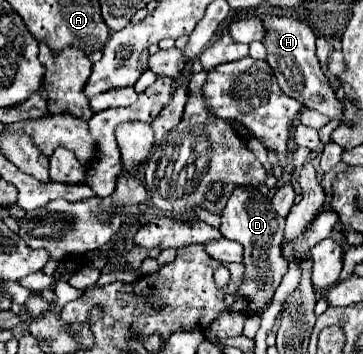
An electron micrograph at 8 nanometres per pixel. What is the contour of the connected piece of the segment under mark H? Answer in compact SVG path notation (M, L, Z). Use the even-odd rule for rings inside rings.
M264 16L262 22L266 26L266 36L262 40L262 44L268 50L266 62L274 70L282 92L288 94L290 98L296 98L306 108L318 110L330 118L342 116L342 104L336 100L334 90L330 88L328 78L324 76L322 66L316 58L316 46L314 46L316 36L310 30L310 26L306 26L294 18L286 18L286 16Z

